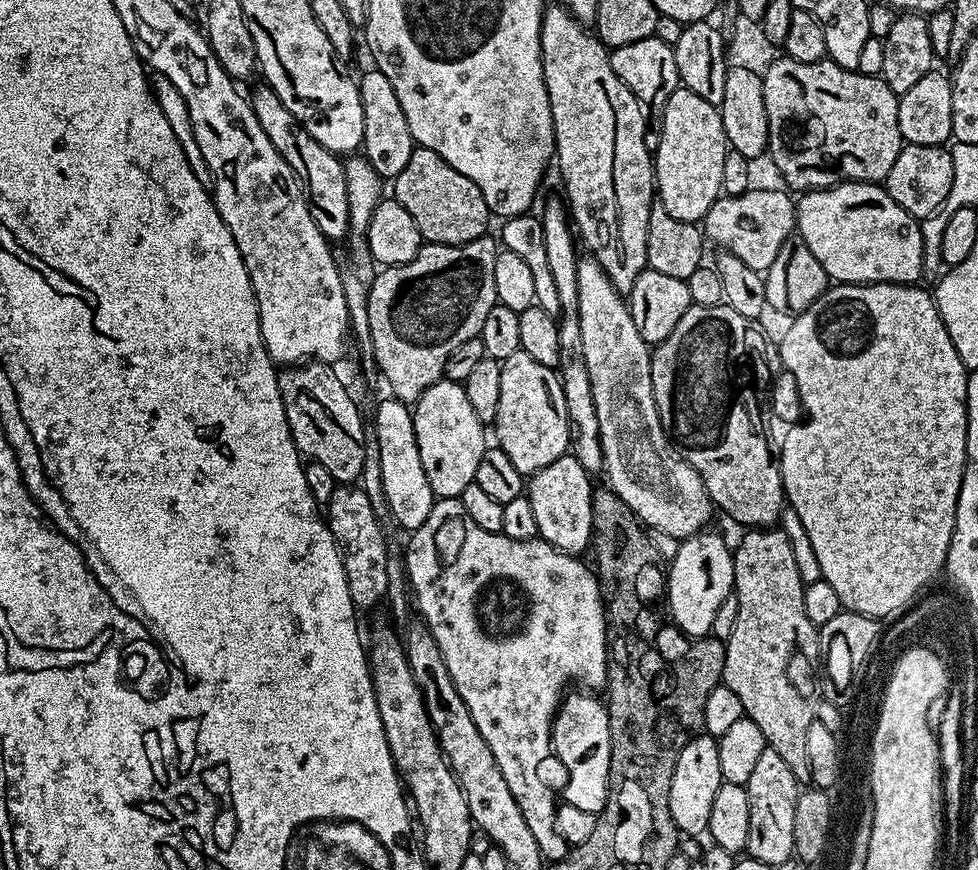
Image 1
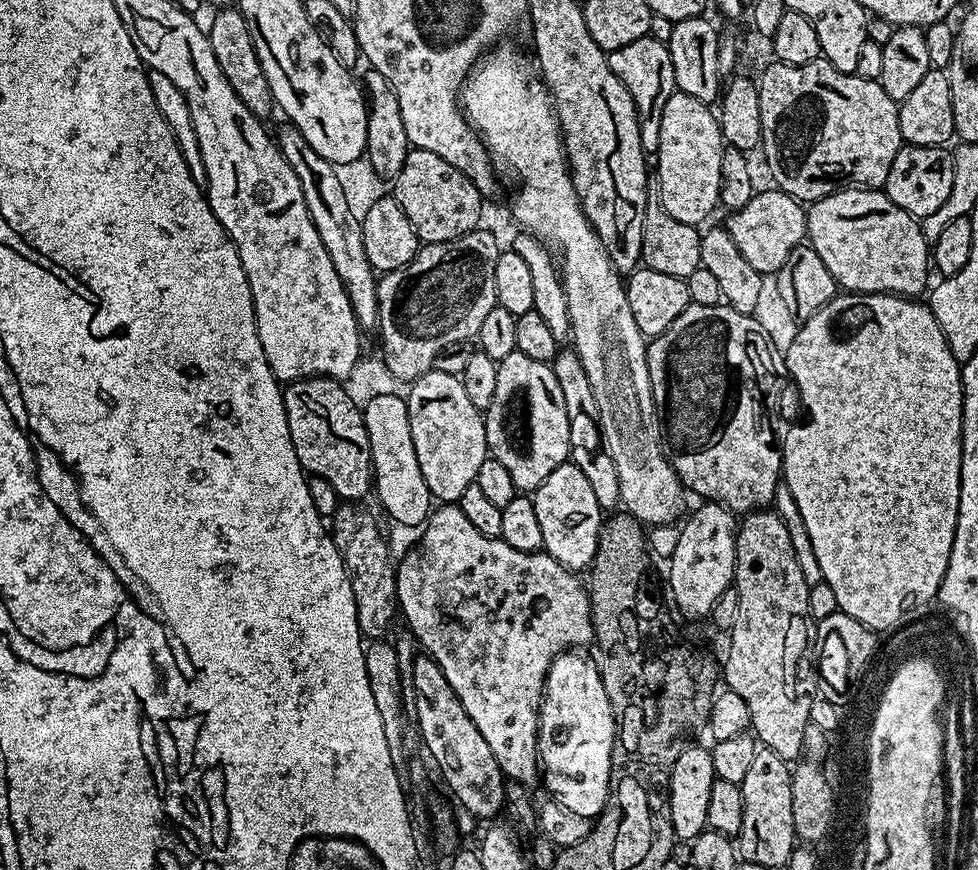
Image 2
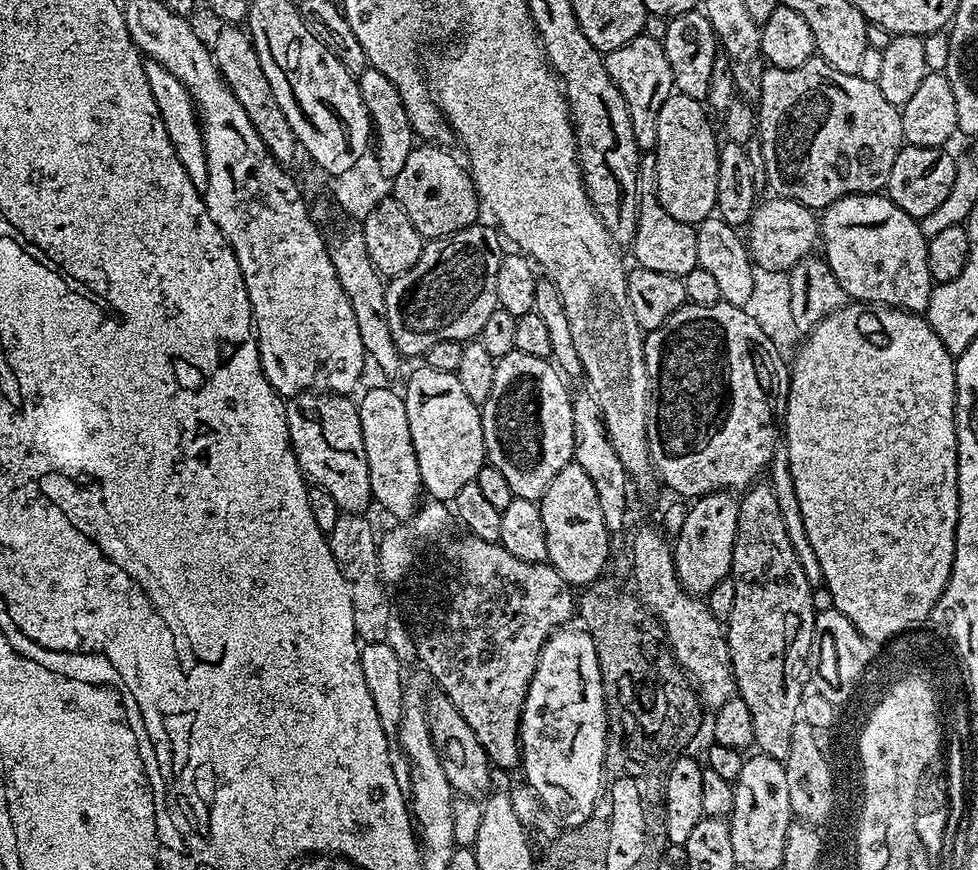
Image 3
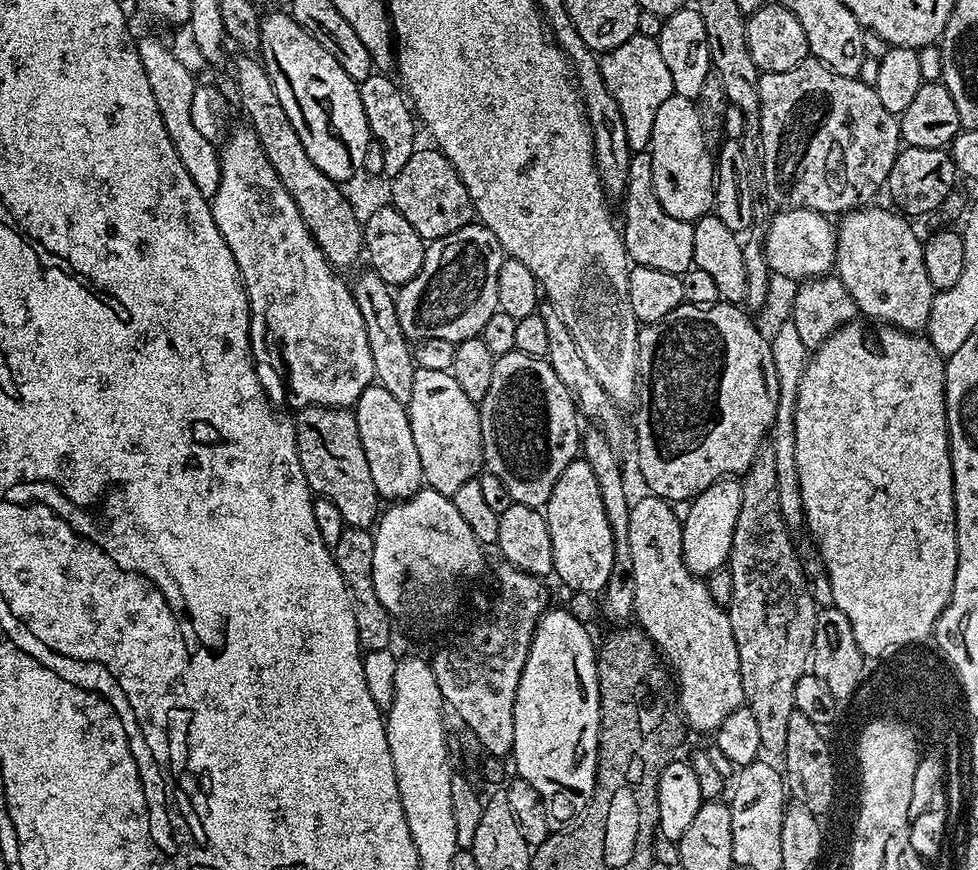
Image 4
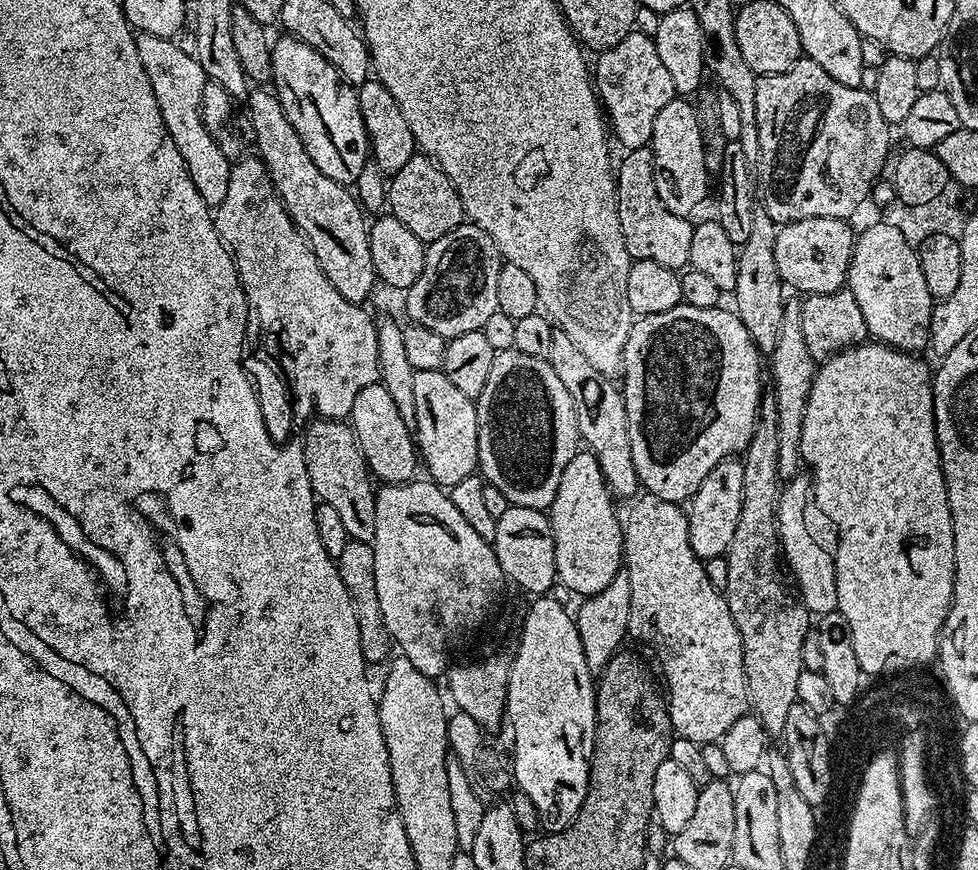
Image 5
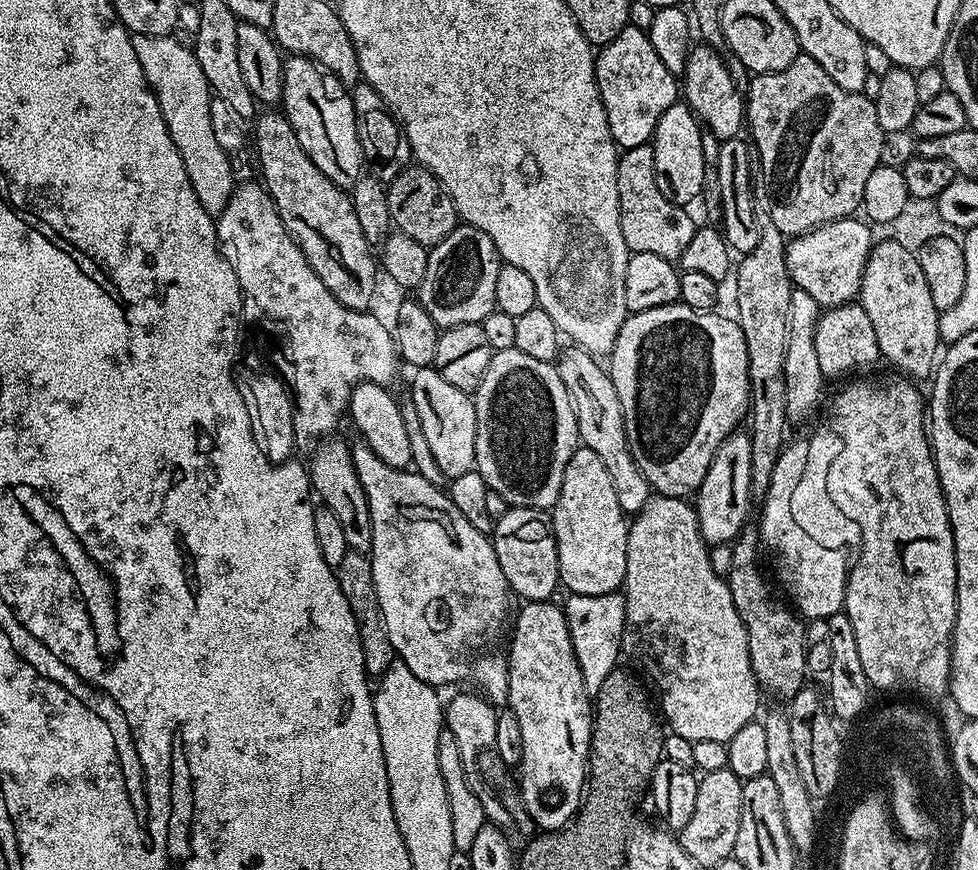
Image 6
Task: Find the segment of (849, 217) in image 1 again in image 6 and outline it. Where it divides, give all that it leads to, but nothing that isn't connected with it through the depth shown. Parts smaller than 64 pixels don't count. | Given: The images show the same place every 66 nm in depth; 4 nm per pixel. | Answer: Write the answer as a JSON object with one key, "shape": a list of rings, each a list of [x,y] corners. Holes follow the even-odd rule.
{"shape":[[[886,238],[881,244],[880,241],[873,243],[872,253],[868,255],[868,261],[862,274],[858,303],[866,310],[866,315],[869,316],[870,322],[874,326],[881,357],[885,361],[889,360],[900,371],[897,373],[916,382],[924,379],[927,381],[937,367],[942,341],[938,330],[940,313],[937,312],[934,302],[930,298],[930,290],[926,287],[926,277],[922,275],[919,255],[915,251],[900,246],[893,238]]]}

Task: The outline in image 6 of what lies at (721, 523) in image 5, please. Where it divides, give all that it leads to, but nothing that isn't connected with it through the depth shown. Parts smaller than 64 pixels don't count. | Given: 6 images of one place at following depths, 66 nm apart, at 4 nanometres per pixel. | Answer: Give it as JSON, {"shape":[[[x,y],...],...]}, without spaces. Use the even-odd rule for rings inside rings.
{"shape":[[[737,430],[724,439],[722,446],[718,446],[706,470],[706,478],[702,478],[702,486],[694,493],[696,517],[705,544],[731,545],[749,523],[748,511],[751,510],[752,503],[754,497],[750,486],[750,438],[747,431]]]}

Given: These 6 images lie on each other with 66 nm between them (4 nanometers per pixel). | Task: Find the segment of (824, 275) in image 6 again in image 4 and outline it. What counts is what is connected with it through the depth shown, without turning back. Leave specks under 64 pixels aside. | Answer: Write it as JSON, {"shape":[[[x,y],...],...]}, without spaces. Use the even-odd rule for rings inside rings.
{"shape":[[[786,208],[777,211],[773,218],[764,228],[764,253],[768,263],[769,273],[785,276],[791,282],[803,282],[814,276],[822,276],[831,273],[836,266],[836,228],[827,215],[815,212],[809,208]]]}

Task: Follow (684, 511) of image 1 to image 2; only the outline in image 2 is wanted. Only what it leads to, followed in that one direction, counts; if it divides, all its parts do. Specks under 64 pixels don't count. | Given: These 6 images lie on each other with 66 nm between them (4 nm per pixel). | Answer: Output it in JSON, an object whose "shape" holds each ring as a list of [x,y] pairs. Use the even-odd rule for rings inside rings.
{"shape":[[[495,47],[477,60],[464,81],[459,99],[460,107],[472,131],[477,132],[484,141],[484,147],[488,149],[493,165],[497,169],[505,168],[506,171],[513,172],[520,183],[520,189],[512,200],[513,218],[524,227],[521,229],[525,233],[538,237],[549,249],[560,248],[558,271],[566,290],[566,306],[570,310],[570,340],[578,358],[582,358],[582,366],[586,366],[590,386],[594,386],[600,429],[604,435],[604,451],[610,454],[610,458],[614,458],[614,467],[618,469],[620,503],[623,511],[629,512],[635,520],[639,520],[645,526],[671,525],[685,515],[686,489],[668,461],[662,443],[660,420],[656,417],[656,403],[652,397],[648,373],[646,337],[638,330],[634,314],[630,314],[625,281],[610,262],[598,234],[590,226],[572,185],[572,173],[568,170],[564,138],[560,135],[560,123],[556,121],[552,97],[549,96],[543,79],[538,78],[530,60],[528,65],[528,60],[522,53],[504,47]]]}

